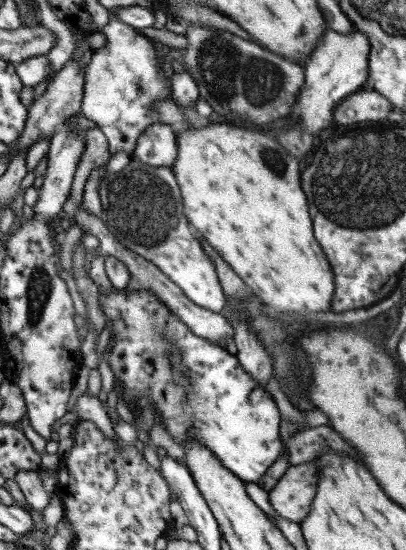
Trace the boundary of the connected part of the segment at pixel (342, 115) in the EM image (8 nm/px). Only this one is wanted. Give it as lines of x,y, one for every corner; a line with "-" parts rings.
356,91
344,98
333,110
333,121
338,125
350,125
359,121
376,121
390,113
390,102
379,93

